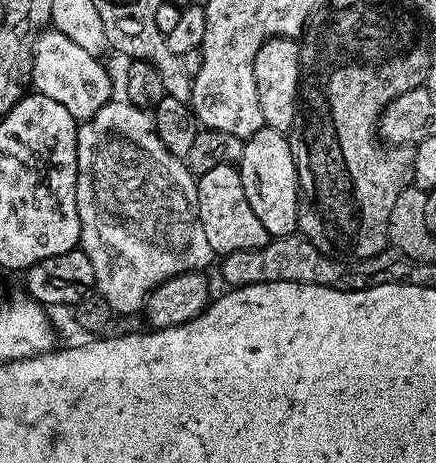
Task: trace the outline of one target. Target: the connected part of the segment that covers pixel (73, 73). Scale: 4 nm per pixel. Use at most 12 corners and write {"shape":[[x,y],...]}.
{"shape":[[46,28],[32,89],[73,118],[114,97],[98,55]]}

